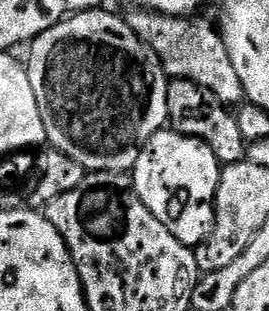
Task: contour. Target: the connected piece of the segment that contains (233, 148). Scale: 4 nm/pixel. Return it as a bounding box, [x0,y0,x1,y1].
[167,78,247,164]

